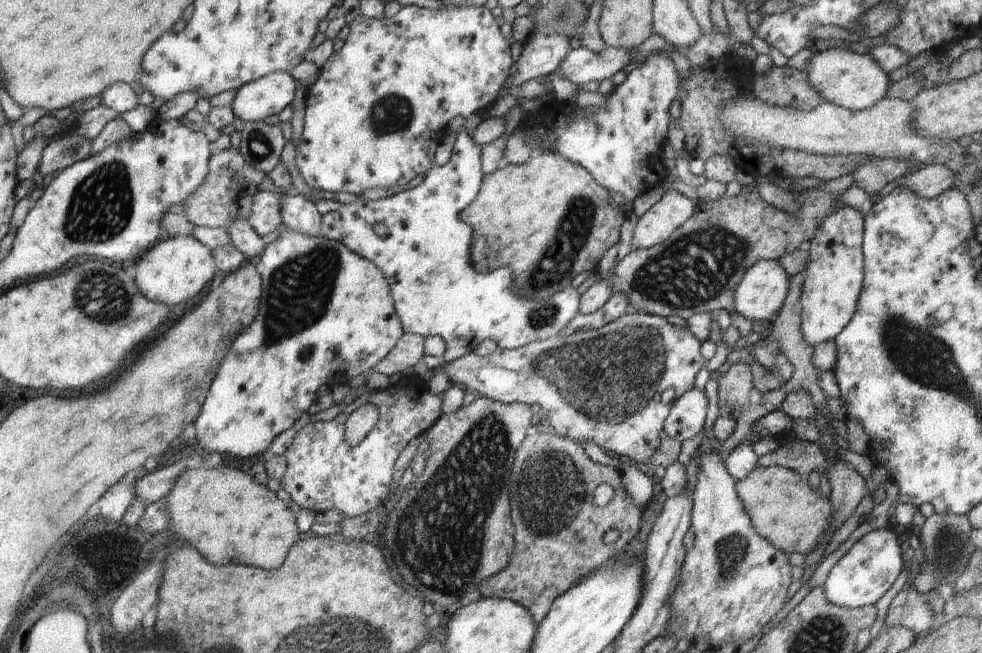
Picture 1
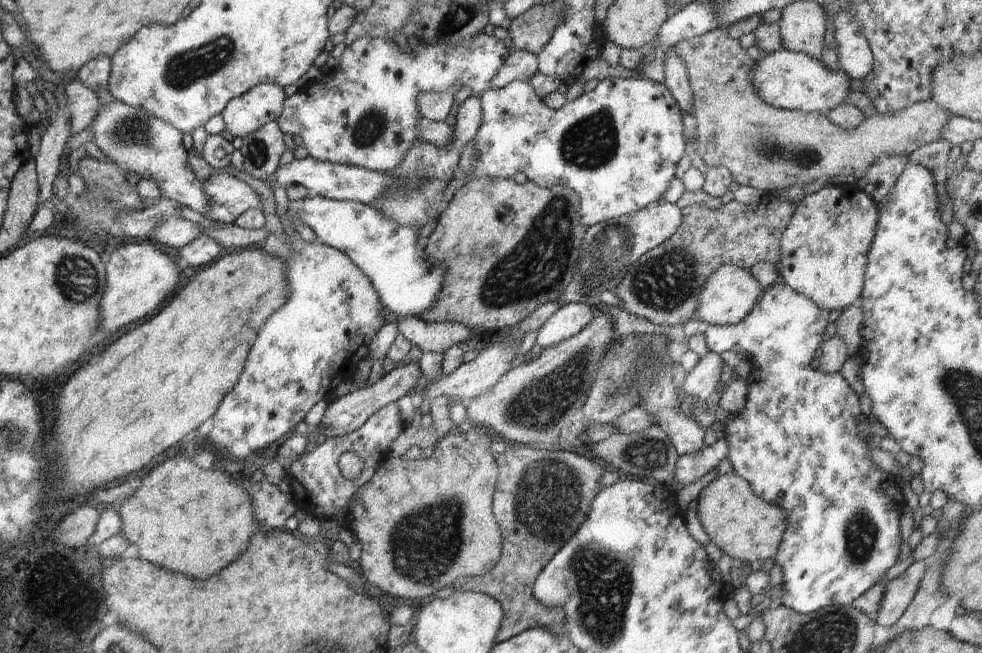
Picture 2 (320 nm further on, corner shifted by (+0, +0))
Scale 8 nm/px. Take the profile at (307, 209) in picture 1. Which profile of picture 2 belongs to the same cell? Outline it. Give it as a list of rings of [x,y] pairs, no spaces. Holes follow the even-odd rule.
[[[214,169],[209,179],[201,182],[201,186],[212,202],[208,214],[203,216],[214,222],[230,224],[246,210],[263,210],[260,196],[225,169]]]

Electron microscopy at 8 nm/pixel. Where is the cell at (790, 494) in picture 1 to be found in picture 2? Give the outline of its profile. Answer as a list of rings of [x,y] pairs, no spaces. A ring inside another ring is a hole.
[[[732,472],[720,475],[702,489],[694,507],[710,542],[732,559],[749,564],[774,558],[788,526],[782,508],[754,494],[750,484]]]

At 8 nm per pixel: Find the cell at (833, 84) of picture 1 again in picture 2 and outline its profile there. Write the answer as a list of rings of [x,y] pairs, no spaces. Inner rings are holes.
[[[783,49],[769,53],[766,58],[756,62],[750,70],[750,80],[754,90],[766,104],[782,109],[826,114],[844,103],[846,96],[851,92],[852,78],[842,70],[826,68],[818,58]]]

